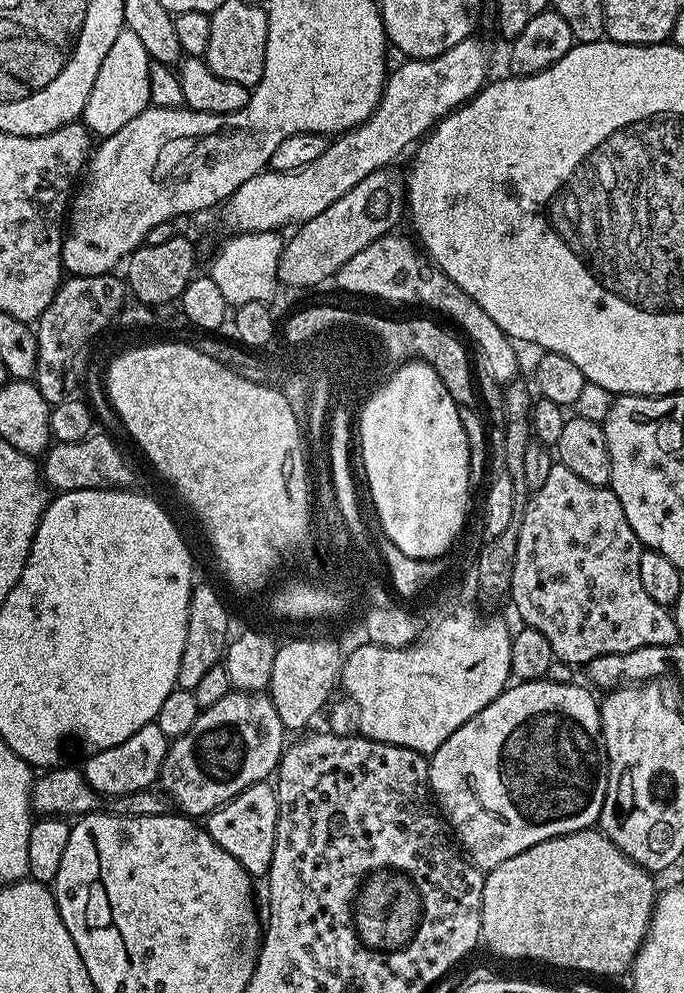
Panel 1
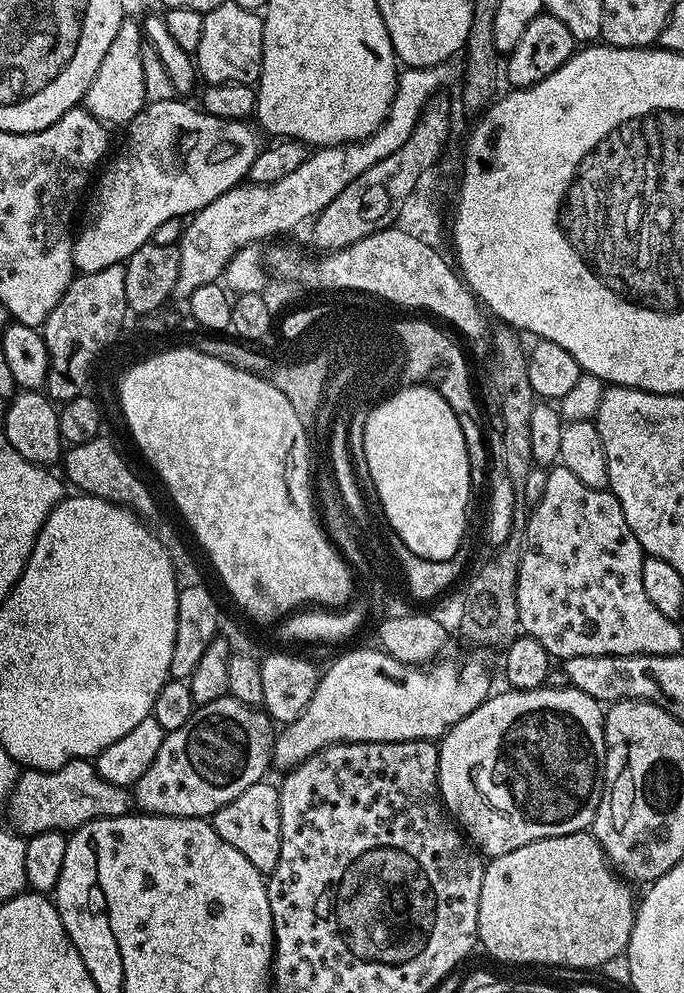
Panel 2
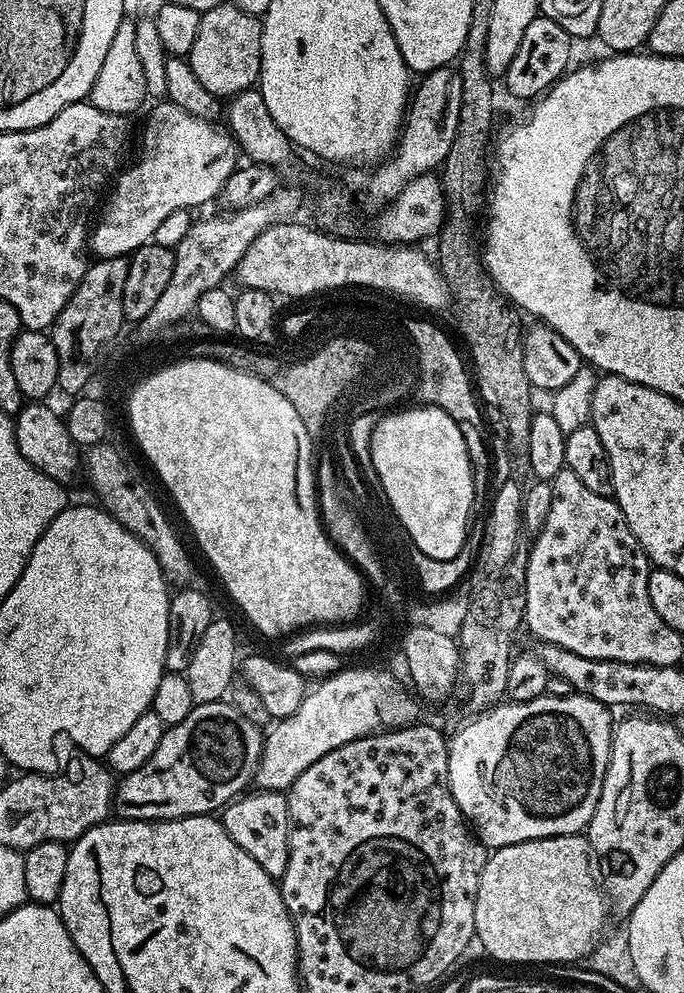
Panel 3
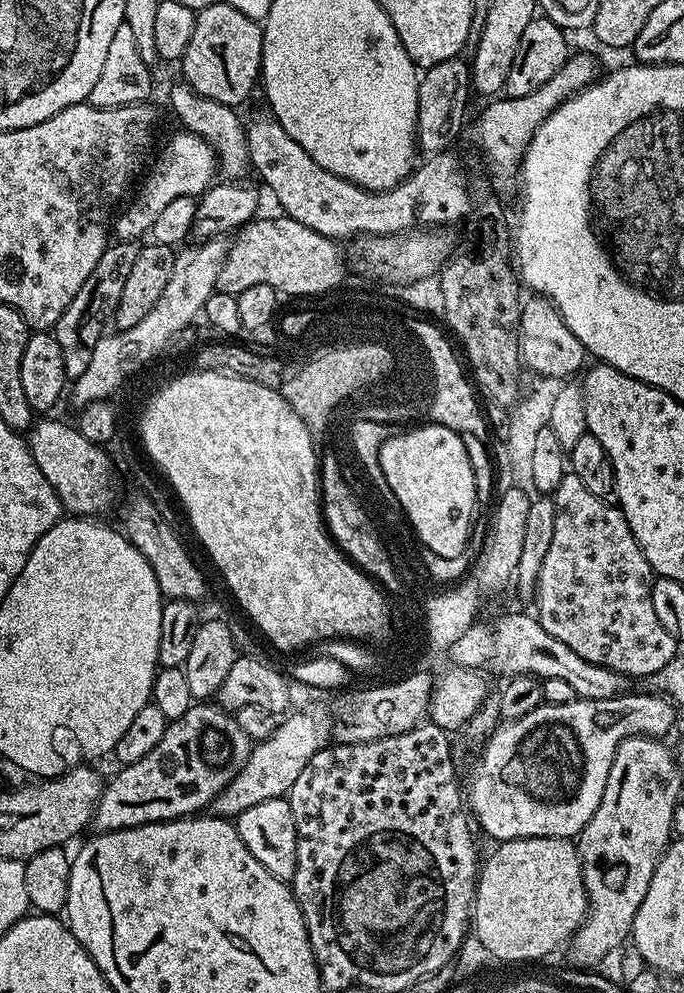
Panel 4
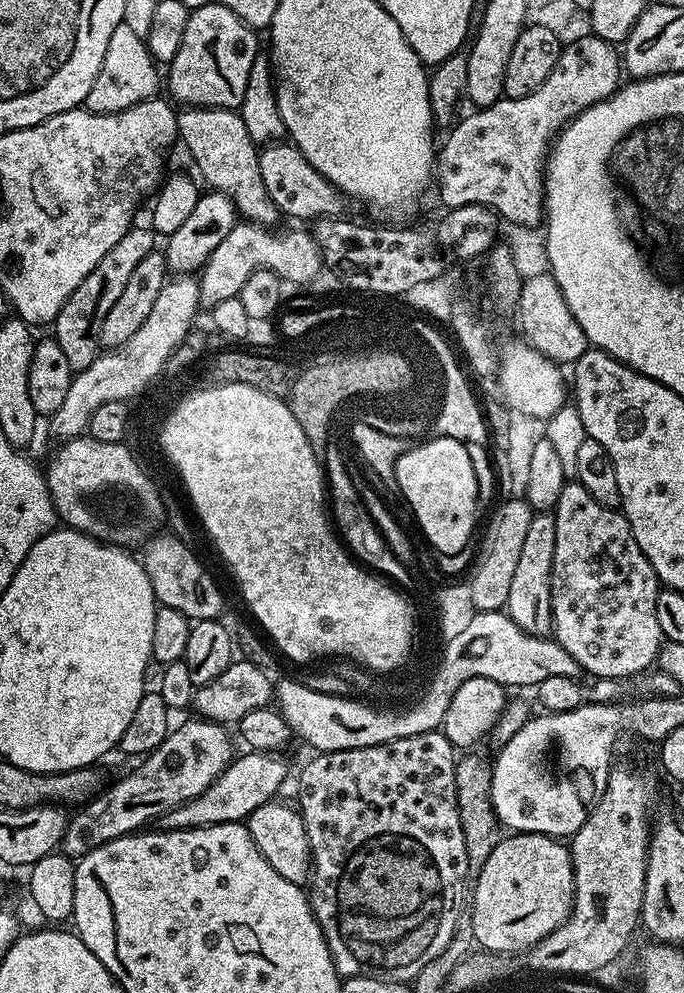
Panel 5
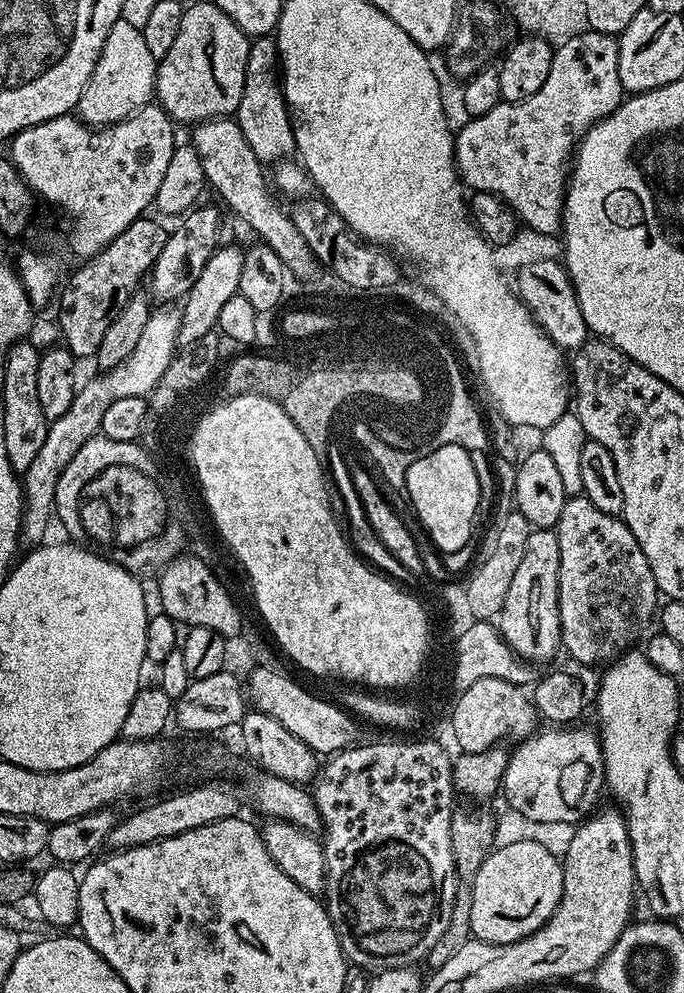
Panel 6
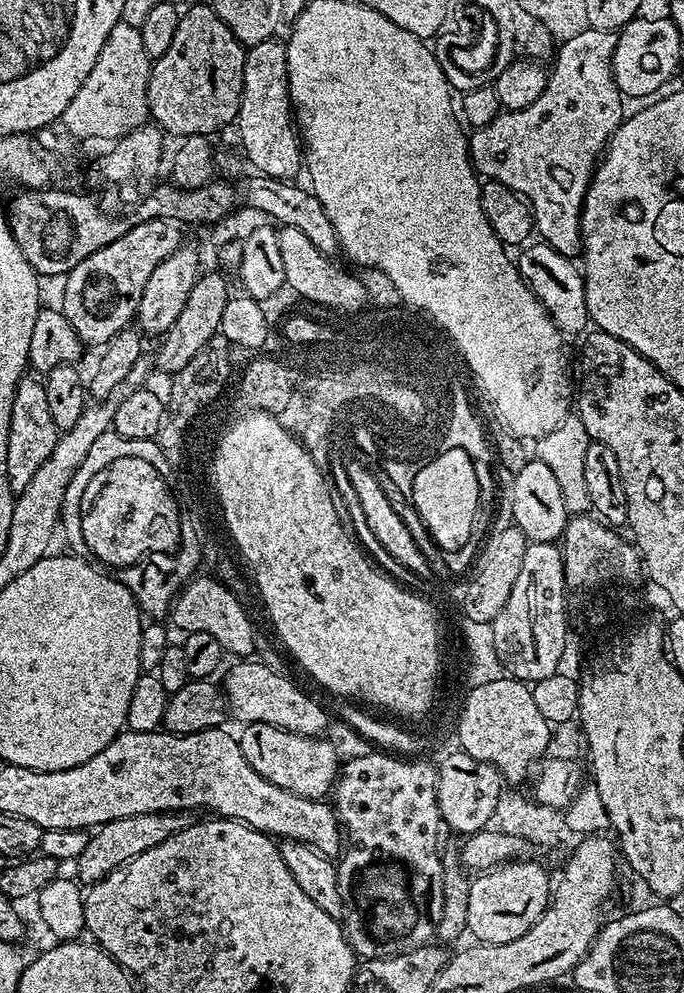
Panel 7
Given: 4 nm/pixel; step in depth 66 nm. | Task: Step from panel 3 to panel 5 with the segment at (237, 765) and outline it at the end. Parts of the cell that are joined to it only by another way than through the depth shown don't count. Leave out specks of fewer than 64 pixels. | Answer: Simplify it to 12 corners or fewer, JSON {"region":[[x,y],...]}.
{"region":[[191,718],[68,819],[79,858],[198,798],[234,759]]}

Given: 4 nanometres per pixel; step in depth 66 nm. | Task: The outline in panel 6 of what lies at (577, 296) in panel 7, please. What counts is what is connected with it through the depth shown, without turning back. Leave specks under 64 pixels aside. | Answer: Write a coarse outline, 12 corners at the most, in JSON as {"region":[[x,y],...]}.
{"region":[[522,265],[514,288],[559,348],[589,340],[568,269]]}

